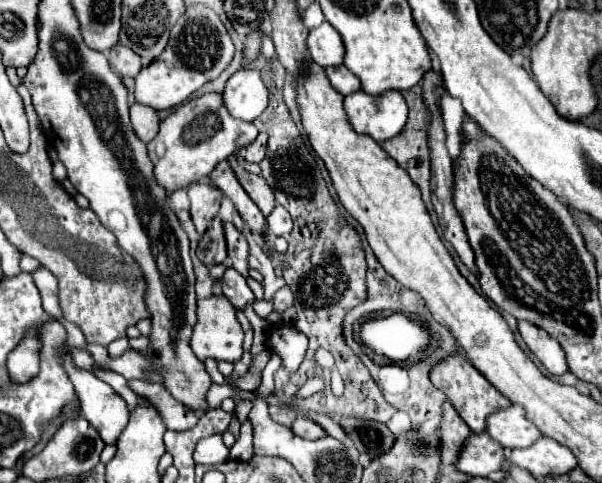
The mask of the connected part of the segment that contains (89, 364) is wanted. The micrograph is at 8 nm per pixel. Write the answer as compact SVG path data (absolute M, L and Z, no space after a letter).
M71 349L71 353L73 353L73 363L75 363L77 367L81 367L81 369L85 369L85 371L91 371L91 369L95 367L91 355L89 355L85 349Z

